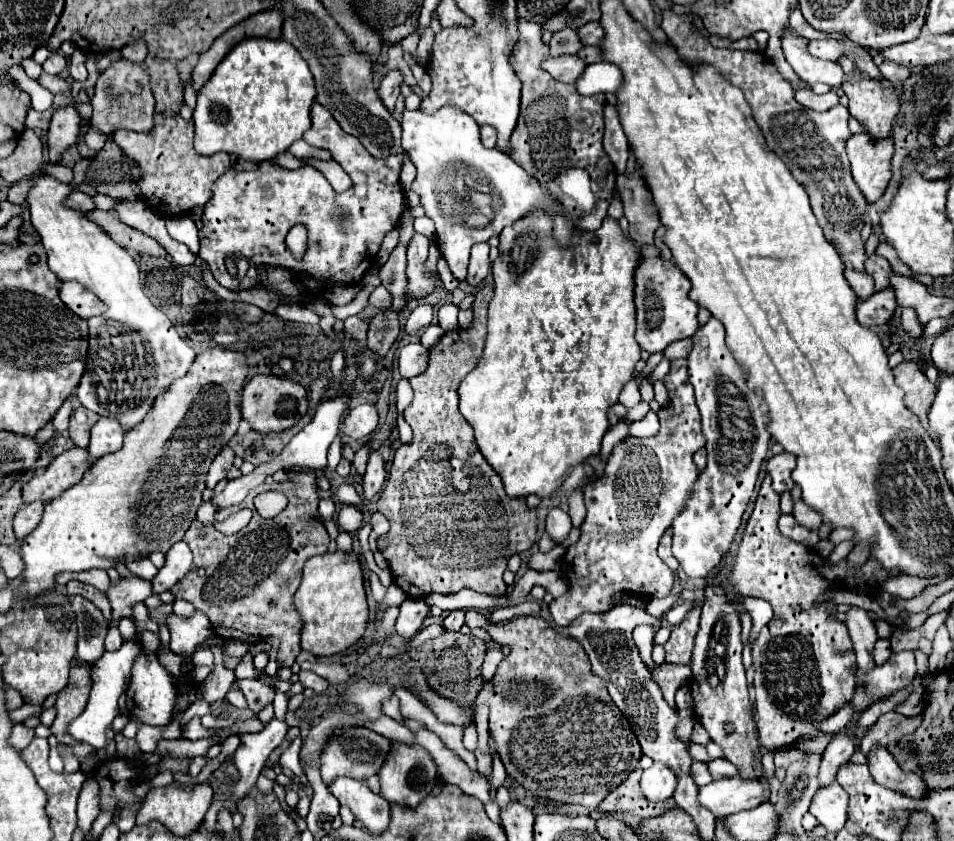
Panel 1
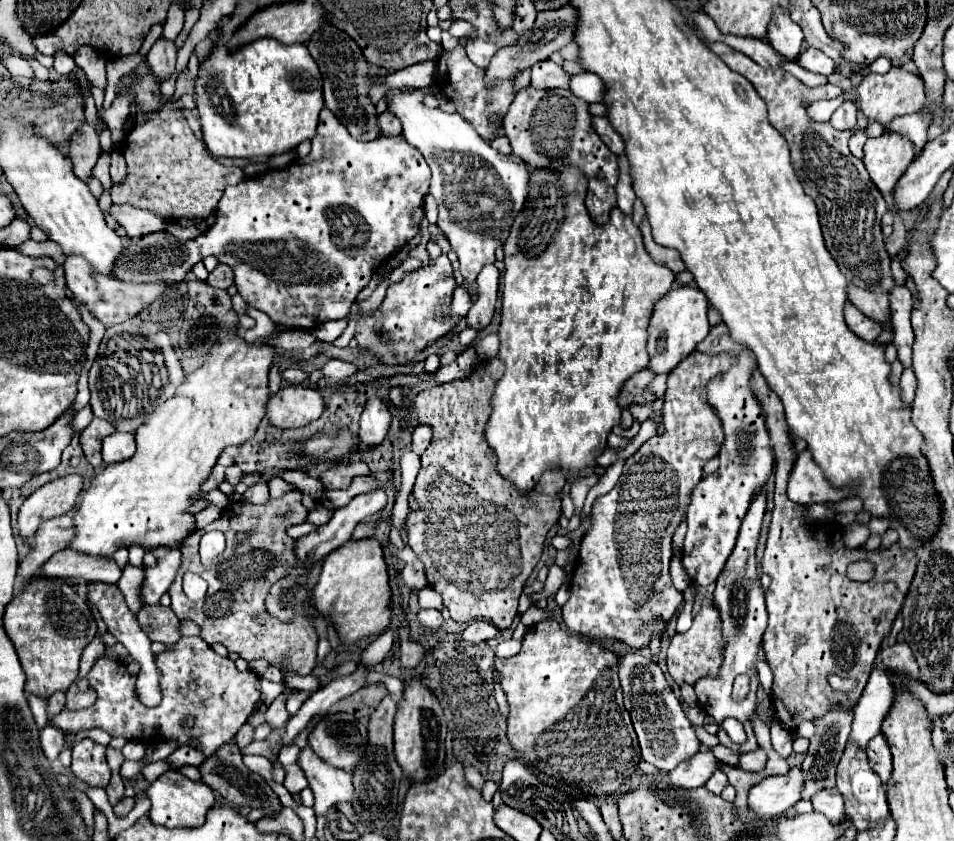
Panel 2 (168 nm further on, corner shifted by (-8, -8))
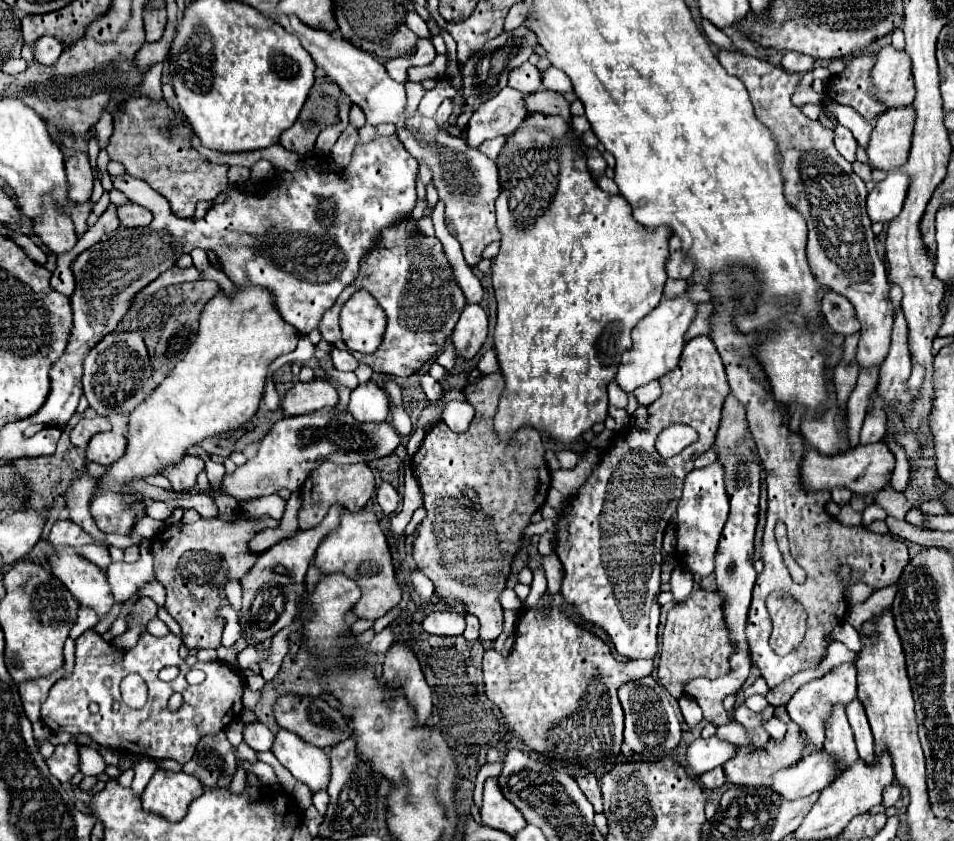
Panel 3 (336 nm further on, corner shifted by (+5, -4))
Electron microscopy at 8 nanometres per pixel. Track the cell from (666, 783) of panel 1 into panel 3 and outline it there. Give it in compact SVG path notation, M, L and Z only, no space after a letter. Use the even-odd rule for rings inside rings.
M717 736L707 740L699 738L687 750L687 770L691 774L703 774L717 766L723 766L735 754L737 754L737 746L727 740L721 740Z

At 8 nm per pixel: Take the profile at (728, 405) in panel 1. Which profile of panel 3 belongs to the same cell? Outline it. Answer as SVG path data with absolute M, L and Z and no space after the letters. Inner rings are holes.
M719 462L689 472L677 508L677 554L693 574L709 576L715 570L717 542L725 526L727 514L729 514L729 498L725 494L723 468L719 466Z

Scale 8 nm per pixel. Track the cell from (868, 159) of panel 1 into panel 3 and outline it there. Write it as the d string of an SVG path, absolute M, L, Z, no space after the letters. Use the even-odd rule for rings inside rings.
M913 106L885 110L873 128L867 154L871 166L881 172L893 172L909 158L915 126Z

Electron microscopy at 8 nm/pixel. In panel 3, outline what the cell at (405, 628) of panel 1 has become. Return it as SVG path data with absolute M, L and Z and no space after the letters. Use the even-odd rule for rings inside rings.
M431 612L423 620L423 630L437 636L459 636L465 630L465 616L457 612Z

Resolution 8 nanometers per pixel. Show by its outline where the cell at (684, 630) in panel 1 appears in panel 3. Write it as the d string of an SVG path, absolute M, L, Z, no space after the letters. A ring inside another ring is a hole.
M699 588L685 602L675 604L667 614L663 630L663 648L659 658L659 682L673 698L681 698L683 686L699 676L719 678L729 672L733 642L723 618L723 594Z

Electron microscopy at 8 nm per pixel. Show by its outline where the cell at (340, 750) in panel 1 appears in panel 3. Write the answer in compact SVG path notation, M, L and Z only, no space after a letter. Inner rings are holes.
M299 694L279 696L275 706L273 706L273 716L275 716L275 720L281 728L285 728L289 732L295 732L299 738L307 740L309 744L313 744L317 748L335 746L347 734L345 716L341 716L341 712L331 708L323 698L307 698L307 696L299 696Z

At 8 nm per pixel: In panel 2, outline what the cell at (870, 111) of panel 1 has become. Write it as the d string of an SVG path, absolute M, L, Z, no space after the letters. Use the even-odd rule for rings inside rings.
M892 68L886 74L868 74L858 86L858 96L860 96L860 110L870 122L880 122L884 128L890 126L890 122L898 116L904 116L908 112L918 112L924 102L924 82L920 76L914 76L910 72L904 72L900 68Z

